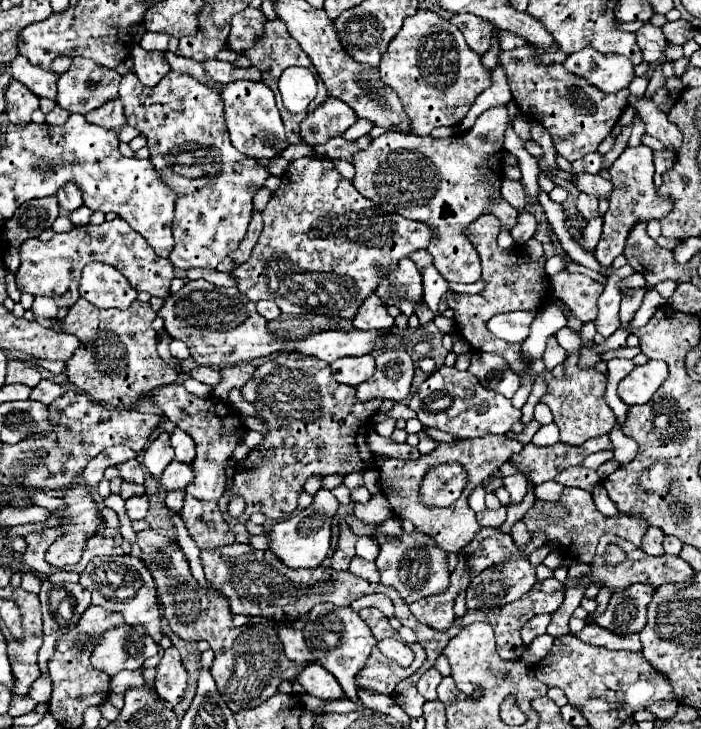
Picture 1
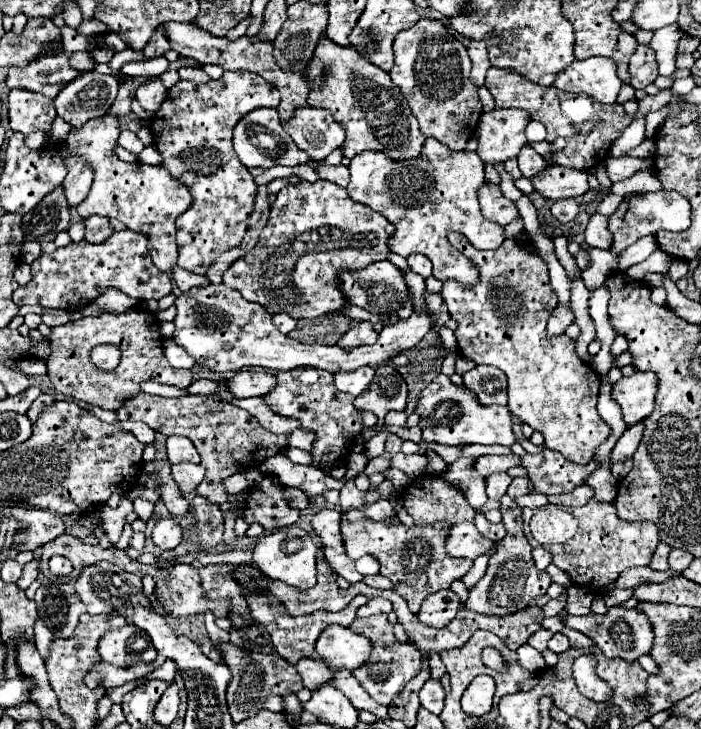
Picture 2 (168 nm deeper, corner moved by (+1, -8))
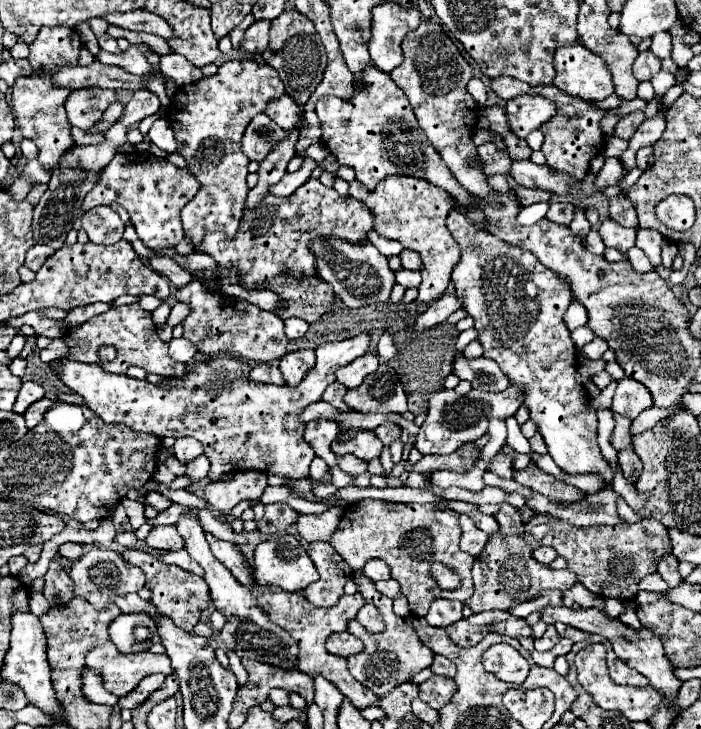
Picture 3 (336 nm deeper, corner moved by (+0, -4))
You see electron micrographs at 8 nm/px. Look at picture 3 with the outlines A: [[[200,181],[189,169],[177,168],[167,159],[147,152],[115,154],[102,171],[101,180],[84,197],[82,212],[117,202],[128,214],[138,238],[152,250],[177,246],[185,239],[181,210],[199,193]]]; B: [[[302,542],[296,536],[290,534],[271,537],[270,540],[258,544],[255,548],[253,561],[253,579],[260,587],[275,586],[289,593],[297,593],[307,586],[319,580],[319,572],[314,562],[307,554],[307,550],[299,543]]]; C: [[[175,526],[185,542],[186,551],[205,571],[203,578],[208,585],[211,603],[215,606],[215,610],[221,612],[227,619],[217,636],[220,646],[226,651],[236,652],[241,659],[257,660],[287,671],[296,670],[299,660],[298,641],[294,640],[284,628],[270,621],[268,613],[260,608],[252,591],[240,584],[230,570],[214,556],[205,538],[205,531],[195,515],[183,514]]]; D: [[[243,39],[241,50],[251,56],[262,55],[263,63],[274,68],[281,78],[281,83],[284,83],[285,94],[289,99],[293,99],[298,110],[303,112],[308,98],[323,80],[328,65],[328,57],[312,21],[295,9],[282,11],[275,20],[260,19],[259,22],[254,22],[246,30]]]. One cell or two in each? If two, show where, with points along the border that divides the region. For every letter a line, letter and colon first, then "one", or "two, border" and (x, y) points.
A: one
B: one
C: one
D: two, border (271, 21), (268, 29), (268, 43), (262, 54)

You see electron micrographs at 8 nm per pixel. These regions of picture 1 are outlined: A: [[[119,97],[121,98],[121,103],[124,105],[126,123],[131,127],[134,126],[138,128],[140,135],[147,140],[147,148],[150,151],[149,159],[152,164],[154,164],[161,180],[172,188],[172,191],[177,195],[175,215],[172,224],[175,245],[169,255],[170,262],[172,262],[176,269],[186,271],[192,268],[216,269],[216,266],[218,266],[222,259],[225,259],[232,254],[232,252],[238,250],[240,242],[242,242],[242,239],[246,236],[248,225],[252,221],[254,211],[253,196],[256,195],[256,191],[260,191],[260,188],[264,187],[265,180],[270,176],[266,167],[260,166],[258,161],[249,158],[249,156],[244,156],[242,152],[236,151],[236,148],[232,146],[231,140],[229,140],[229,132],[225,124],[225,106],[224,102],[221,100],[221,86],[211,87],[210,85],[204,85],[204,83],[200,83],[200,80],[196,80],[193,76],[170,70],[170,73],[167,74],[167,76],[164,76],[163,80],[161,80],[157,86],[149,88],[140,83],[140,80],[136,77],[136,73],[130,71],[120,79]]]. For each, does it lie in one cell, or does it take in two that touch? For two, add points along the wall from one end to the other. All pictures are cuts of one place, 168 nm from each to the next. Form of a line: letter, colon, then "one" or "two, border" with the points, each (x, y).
A: one

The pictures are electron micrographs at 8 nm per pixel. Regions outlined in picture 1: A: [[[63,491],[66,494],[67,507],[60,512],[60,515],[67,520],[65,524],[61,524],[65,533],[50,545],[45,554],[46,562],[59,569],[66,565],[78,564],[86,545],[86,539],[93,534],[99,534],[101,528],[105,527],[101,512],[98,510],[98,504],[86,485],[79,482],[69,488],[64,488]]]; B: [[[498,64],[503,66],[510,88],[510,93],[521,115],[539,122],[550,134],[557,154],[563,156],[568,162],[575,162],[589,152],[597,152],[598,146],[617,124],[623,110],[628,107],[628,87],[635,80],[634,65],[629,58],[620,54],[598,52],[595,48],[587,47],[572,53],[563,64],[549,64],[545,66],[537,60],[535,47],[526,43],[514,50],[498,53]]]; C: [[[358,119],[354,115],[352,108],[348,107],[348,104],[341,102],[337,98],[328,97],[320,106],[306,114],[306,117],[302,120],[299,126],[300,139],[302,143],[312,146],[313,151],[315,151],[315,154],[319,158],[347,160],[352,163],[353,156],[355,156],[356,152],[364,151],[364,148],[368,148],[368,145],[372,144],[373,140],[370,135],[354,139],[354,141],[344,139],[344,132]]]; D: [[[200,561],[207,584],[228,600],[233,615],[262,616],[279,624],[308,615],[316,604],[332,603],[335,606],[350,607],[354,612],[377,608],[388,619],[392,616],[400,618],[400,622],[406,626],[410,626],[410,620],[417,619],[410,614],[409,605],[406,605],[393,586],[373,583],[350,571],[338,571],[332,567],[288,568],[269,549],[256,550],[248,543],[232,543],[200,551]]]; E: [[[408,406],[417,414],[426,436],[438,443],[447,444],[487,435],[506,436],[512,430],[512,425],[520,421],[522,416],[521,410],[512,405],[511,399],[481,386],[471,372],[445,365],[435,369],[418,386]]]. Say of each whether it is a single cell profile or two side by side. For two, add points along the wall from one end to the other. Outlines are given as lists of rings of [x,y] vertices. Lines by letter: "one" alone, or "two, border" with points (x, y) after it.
A: one
B: two, border (563, 64), (568, 71), (580, 75), (602, 91), (615, 92), (622, 88), (626, 89)
C: two, border (342, 136), (336, 135), (313, 147)
D: two, border (350, 606), (362, 595), (382, 592), (392, 602), (394, 615)
E: two, border (423, 427), (436, 427), (449, 433), (457, 440)

